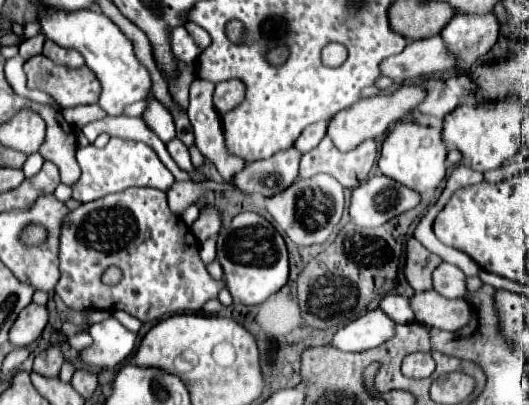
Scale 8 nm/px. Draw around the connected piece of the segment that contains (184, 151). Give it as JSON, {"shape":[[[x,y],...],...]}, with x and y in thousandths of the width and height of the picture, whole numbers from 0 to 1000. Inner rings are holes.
{"shape":[[[329,341],[329,346],[321,346],[321,351],[314,356],[314,365],[318,365],[321,385],[333,395],[333,405],[336,405],[344,420],[352,420],[352,425],[363,425],[363,420],[367,420],[363,400],[359,400],[359,380],[355,380],[355,365],[352,365],[352,356],[348,356],[344,346]]]}

